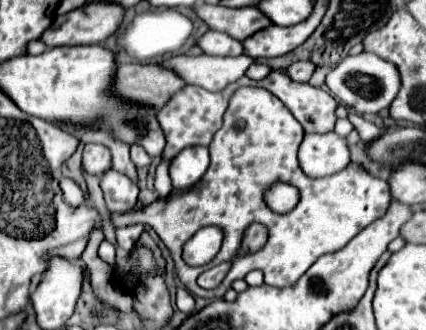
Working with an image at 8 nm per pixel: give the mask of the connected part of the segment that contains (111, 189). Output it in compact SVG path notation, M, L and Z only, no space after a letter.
M110 168L106 174L102 174L100 186L110 212L128 212L136 206L138 186L128 176L122 176Z

